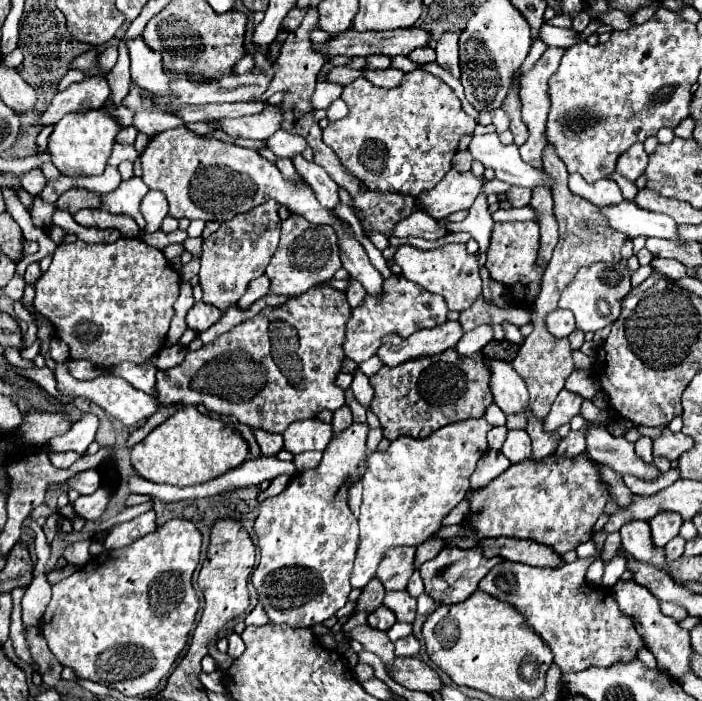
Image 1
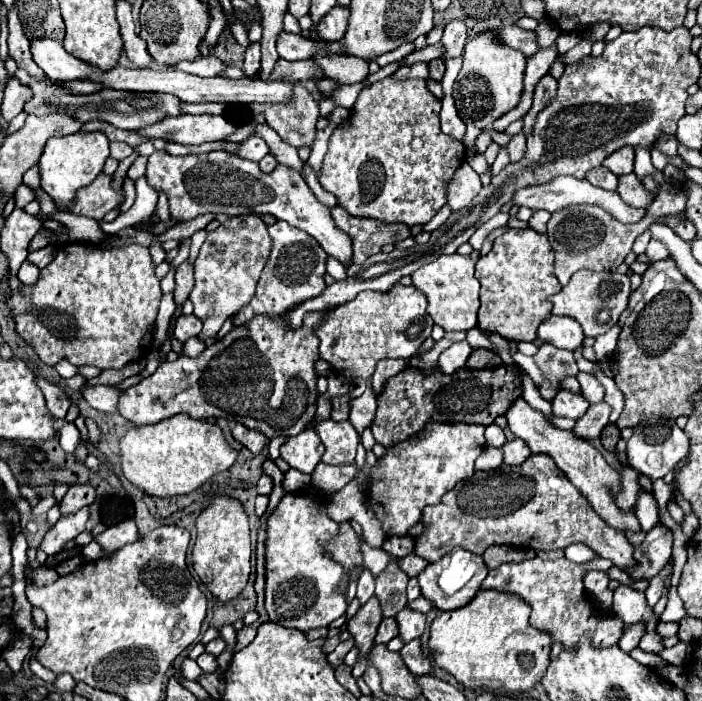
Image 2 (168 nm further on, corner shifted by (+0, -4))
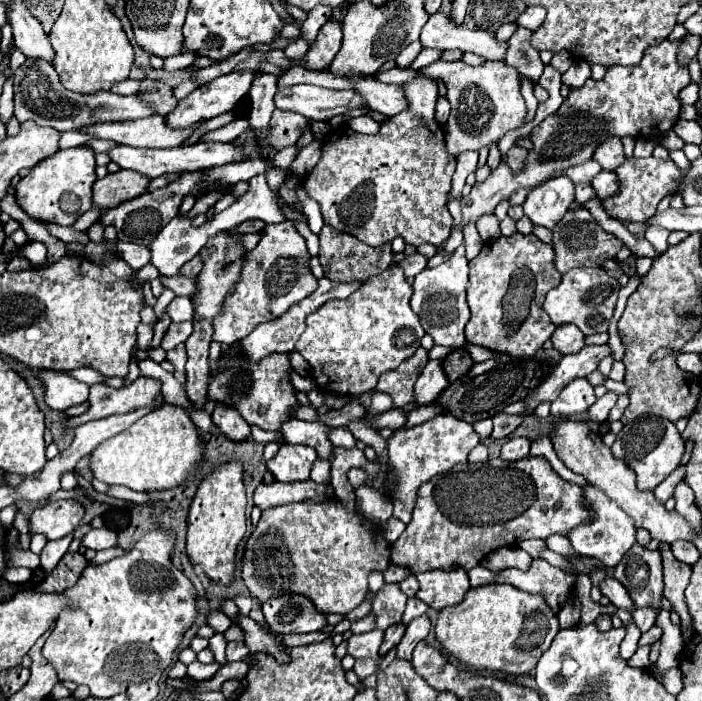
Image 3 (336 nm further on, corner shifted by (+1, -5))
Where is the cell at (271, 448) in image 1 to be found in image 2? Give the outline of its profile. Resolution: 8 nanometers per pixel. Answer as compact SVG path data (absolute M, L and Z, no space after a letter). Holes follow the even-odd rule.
M240 422L234 424L232 434L234 434L234 438L236 438L242 446L246 446L252 454L260 454L260 452L266 448L266 444L268 444L268 438L266 438L264 434L256 432L256 430L250 430L250 428L246 428L246 426L240 424Z

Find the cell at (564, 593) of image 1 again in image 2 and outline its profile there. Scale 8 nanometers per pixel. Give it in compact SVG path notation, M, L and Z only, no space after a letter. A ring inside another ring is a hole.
M596 556L590 562L576 564L566 558L546 562L540 558L532 558L528 562L520 564L504 564L500 568L494 568L488 572L488 578L482 582L482 590L498 590L498 592L508 592L520 596L530 608L530 624L536 630L548 632L552 636L552 644L562 644L564 650L576 650L576 644L580 638L590 638L592 646L596 648L610 648L616 646L618 640L624 634L624 622L616 618L614 614L604 614L598 608L590 604L584 592L582 578L586 572L594 568L610 568L612 562Z

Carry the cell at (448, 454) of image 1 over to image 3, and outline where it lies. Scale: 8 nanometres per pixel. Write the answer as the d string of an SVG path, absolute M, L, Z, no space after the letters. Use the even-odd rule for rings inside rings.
M449 413L437 415L411 429L397 429L389 439L389 463L399 479L395 489L391 491L393 517L409 523L413 503L417 499L417 487L437 473L447 473L457 463L467 463L467 455L477 443L479 435L473 431L473 427Z

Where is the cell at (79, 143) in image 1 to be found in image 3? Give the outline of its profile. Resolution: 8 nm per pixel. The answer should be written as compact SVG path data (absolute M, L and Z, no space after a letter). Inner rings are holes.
M75 147L57 151L55 155L37 163L27 177L23 177L15 187L15 201L17 205L35 221L39 223L57 223L57 225L73 225L79 215L83 215L91 207L91 187L95 183L95 157L89 147ZM63 191L75 191L79 195L83 207L79 207L79 215L63 215L59 211L59 195Z

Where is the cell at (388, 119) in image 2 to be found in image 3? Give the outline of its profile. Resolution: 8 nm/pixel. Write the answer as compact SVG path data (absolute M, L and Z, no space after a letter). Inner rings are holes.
M417 77L405 83L403 89L407 91L409 109L381 123L377 135L359 135L349 125L337 127L323 143L321 159L303 179L303 187L307 195L319 203L325 225L353 235L361 243L379 247L391 243L395 237L403 237L405 245L419 247L421 243L431 243L439 247L447 241L453 223L447 209L447 195L451 191L451 177L455 173L455 157L447 155L447 149L443 147L443 129L433 117L439 97L437 83L429 77Z

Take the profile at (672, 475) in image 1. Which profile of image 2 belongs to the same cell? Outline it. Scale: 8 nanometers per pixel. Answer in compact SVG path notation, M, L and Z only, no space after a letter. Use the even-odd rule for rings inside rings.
M640 488L638 494L640 496L638 496L638 502L636 502L636 516L642 524L642 530L648 532L658 522L658 502L654 498L654 492Z

